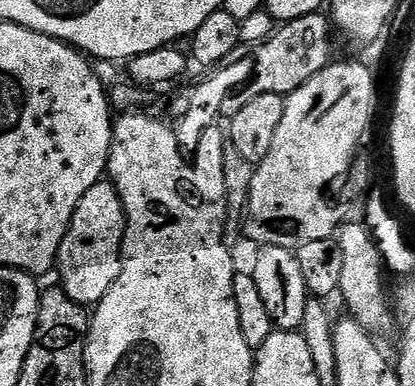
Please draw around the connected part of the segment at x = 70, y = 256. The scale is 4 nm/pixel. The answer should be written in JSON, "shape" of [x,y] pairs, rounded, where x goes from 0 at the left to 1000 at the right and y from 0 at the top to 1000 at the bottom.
{"shape":[[[275,474],[227,477],[205,500],[205,513],[195,513],[142,640],[137,707],[152,723],[152,754],[176,772],[176,782],[227,793],[253,772],[253,762],[263,762],[263,741],[272,741],[272,731],[282,731],[282,710],[292,710],[304,593],[306,547],[296,541],[296,516],[287,510]]]}

